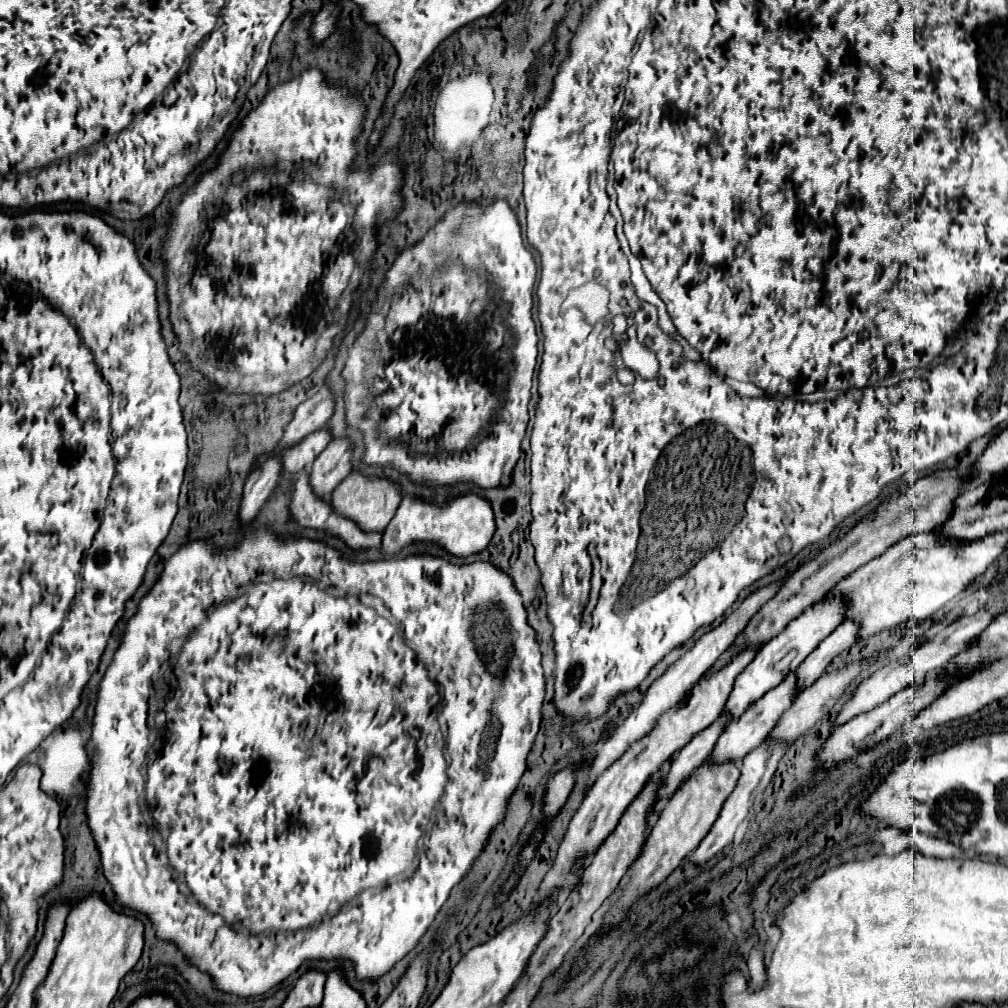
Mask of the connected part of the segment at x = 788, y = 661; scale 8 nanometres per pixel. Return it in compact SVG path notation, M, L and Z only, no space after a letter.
M826 599L808 607L800 617L790 621L788 627L778 637L770 639L764 645L764 649L760 649L760 653L756 655L756 661L752 661L752 665L748 665L744 673L736 677L734 689L724 709L728 709L732 717L740 717L740 713L744 713L744 709L748 709L752 701L760 699L764 693L768 693L768 689L780 685L780 681L784 681L784 673L788 673L788 669L796 669L818 647L818 643L826 639L842 621L844 621L844 601L840 599Z

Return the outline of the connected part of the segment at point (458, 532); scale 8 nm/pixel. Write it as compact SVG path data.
M466 493L462 497L450 497L444 505L424 501L422 497L406 495L394 515L394 519L384 529L382 547L386 553L398 553L404 545L412 541L434 541L456 557L468 557L480 553L492 539L496 531L496 519L492 503L476 493Z

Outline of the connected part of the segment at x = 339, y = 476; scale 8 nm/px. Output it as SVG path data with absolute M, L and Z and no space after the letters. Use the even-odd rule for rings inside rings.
M346 437L330 441L310 469L310 483L316 495L328 497L336 489L336 485L352 471L352 455L354 445Z

